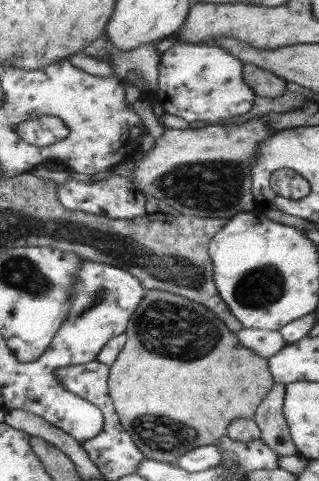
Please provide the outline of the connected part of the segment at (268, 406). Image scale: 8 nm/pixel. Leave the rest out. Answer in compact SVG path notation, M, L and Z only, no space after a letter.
M274 383L266 398L259 404L253 420L261 432L261 439L279 456L298 454L293 440L290 438L289 426L284 413L285 386Z

